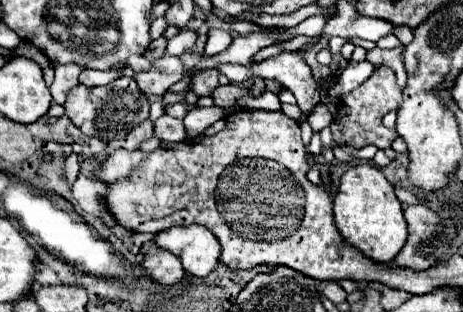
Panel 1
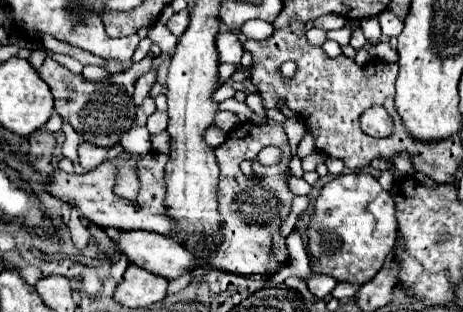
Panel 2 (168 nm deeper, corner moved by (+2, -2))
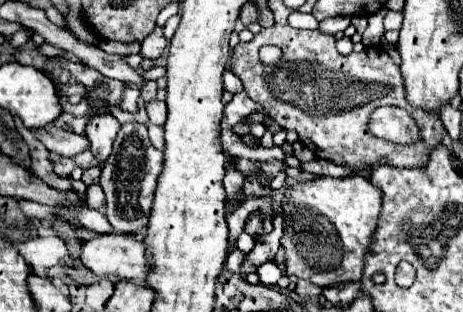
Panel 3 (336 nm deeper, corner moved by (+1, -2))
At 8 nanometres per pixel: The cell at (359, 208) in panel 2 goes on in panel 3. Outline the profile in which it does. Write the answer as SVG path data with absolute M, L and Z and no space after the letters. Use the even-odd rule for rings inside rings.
M361 174L347 178L321 176L297 182L281 202L285 272L321 288L359 282L363 276L363 258L369 252L379 212L381 192Z

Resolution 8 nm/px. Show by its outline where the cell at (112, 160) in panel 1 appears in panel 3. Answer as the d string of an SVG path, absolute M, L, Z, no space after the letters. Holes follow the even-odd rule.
M49 126L47 130L33 130L37 132L37 138L43 142L43 146L51 152L57 152L61 156L75 156L79 152L83 152L85 148L89 148L89 140L87 136L79 136L71 130L65 128L57 128L57 126Z

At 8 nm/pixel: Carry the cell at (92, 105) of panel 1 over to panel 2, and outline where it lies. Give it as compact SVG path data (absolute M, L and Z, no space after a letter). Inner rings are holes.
M147 54L144 60L132 64L130 70L122 74L114 74L108 82L102 84L88 82L82 78L82 74L72 74L50 56L46 56L38 74L50 86L54 96L54 108L62 116L62 120L72 124L72 128L78 134L82 134L86 142L92 142L96 146L114 146L120 142L122 134L134 126L134 118L136 118L136 106L132 102L134 82L138 76L146 74L151 69L153 60L152 55Z

